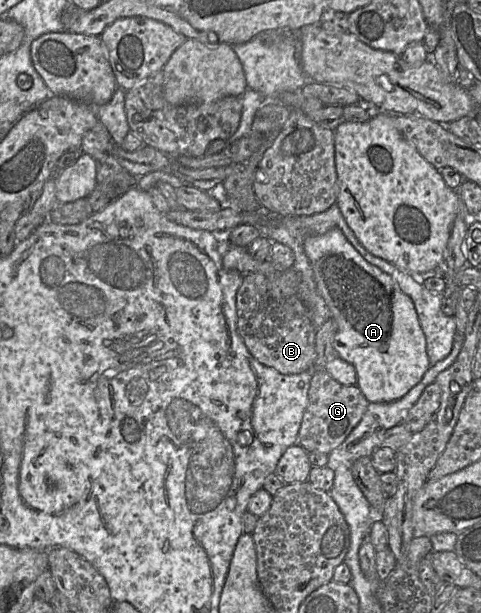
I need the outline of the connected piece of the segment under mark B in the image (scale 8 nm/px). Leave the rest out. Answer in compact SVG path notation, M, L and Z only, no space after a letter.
M251 273L243 275L236 308L238 333L257 361L286 375L311 370L316 359L316 328L299 296L277 298L269 290L264 275Z

